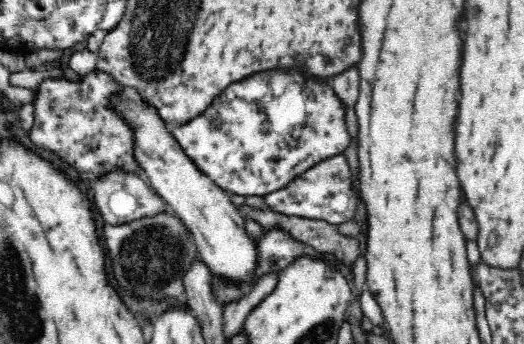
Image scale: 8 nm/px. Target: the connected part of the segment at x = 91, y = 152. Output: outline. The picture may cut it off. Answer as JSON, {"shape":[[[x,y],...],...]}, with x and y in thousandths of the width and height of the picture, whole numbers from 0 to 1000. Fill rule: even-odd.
{"shape":[[[187,203],[176,206],[158,224],[149,221],[145,238],[122,227],[90,227],[74,244],[74,259],[65,276],[65,358],[55,375],[55,398],[69,427],[94,433],[107,445],[134,485],[147,491],[151,515],[158,526],[177,529],[183,517],[197,512],[198,500],[210,494],[237,494],[248,503],[263,503],[267,483],[256,462],[254,392],[256,378],[242,366],[242,352],[216,317],[208,291],[218,273],[244,267],[237,253],[210,224],[210,215]]]}

